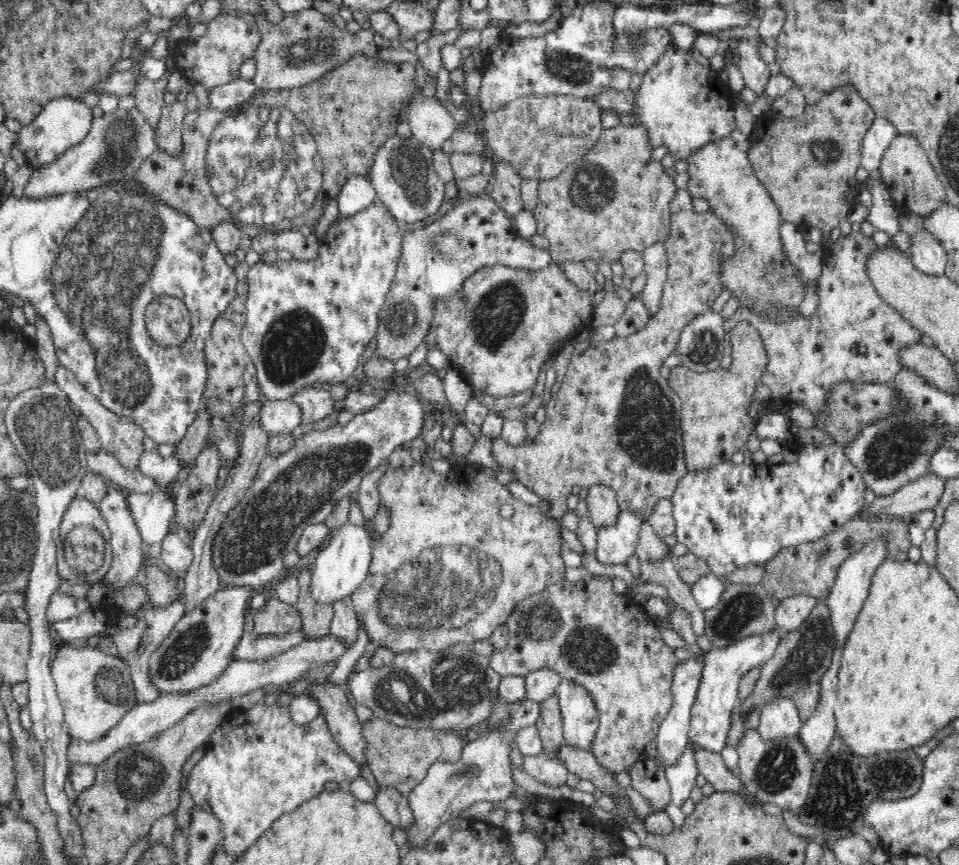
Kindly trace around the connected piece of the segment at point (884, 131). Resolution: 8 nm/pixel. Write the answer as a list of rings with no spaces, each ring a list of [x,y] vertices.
[[[878,117],[864,136],[860,153],[862,168],[869,172],[879,169],[881,157],[897,134],[888,120]]]

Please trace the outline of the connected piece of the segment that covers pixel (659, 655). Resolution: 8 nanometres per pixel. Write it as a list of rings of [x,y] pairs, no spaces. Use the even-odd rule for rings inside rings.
[[[603,577],[597,579],[591,579],[587,583],[579,582],[578,584],[564,584],[567,580],[562,579],[557,581],[556,584],[550,584],[545,589],[538,592],[533,597],[526,597],[524,601],[518,602],[516,608],[512,610],[512,614],[505,622],[505,626],[508,627],[508,642],[506,646],[503,646],[500,650],[496,650],[492,656],[490,656],[490,667],[494,668],[496,672],[504,676],[521,676],[525,677],[528,673],[534,672],[541,668],[549,668],[557,672],[562,678],[570,678],[573,682],[580,683],[580,686],[584,687],[584,690],[588,690],[588,694],[592,695],[593,702],[596,703],[597,714],[600,715],[599,726],[597,728],[596,736],[593,737],[591,745],[591,752],[596,757],[600,766],[605,770],[612,771],[613,773],[620,773],[632,767],[632,764],[639,762],[642,757],[645,756],[644,750],[646,744],[652,741],[657,736],[658,730],[660,730],[660,724],[668,716],[669,709],[672,708],[673,696],[672,696],[672,680],[673,669],[677,666],[677,659],[674,657],[674,651],[672,648],[662,640],[660,633],[649,619],[649,615],[646,610],[641,609],[640,612],[634,612],[632,610],[631,598],[622,598],[616,596],[614,590],[612,590],[612,581]],[[560,594],[566,594],[568,598],[556,598]]]

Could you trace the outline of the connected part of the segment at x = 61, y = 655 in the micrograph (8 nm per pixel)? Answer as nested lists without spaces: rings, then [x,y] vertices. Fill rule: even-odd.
[[[62,643],[62,650],[58,652],[56,660],[51,662],[51,675],[55,682],[55,689],[62,708],[69,734],[74,739],[94,742],[108,736],[108,732],[118,726],[118,722],[124,718],[136,706],[138,700],[132,692],[130,676],[126,664],[119,657],[112,657],[95,647],[82,644],[82,650],[74,650],[74,645]]]

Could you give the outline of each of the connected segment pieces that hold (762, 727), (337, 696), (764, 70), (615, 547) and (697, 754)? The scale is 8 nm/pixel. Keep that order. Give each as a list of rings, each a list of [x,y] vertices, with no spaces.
[[[778,696],[768,701],[761,710],[757,731],[764,739],[792,738],[797,737],[802,723],[792,699]]]
[[[328,683],[319,687],[314,685],[312,694],[319,700],[320,711],[328,721],[332,738],[361,771],[367,765],[365,740],[361,734],[361,724],[354,714],[354,704],[348,696],[347,686],[331,687]]]
[[[742,37],[737,41],[735,52],[744,85],[757,92],[758,96],[763,95],[764,85],[771,77],[768,63],[762,59],[758,44],[752,44],[748,37]]]
[[[621,511],[618,522],[608,530],[596,530],[595,558],[600,564],[618,566],[625,564],[636,550],[640,527],[644,520],[635,512]]]
[[[694,745],[691,755],[695,760],[699,774],[705,776],[707,782],[710,782],[716,791],[732,791],[736,794],[745,793],[750,796],[747,790],[743,789],[740,779],[732,775],[731,771],[724,765],[720,753],[700,747],[700,745]]]

